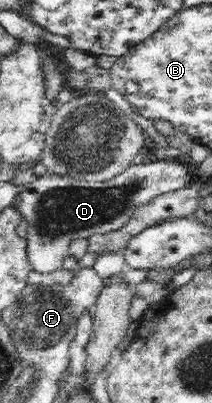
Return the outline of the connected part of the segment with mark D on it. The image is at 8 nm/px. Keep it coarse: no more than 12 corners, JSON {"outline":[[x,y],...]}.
{"outline":[[149,157],[105,185],[42,175],[20,192],[34,270],[119,230],[194,176]]}

